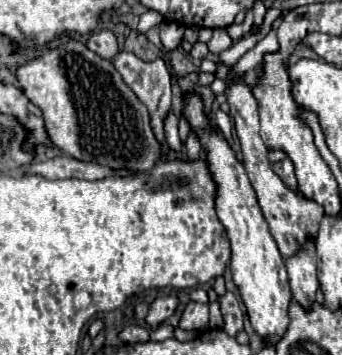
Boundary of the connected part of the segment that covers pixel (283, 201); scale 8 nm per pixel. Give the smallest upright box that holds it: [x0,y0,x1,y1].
[227,84,323,260]

